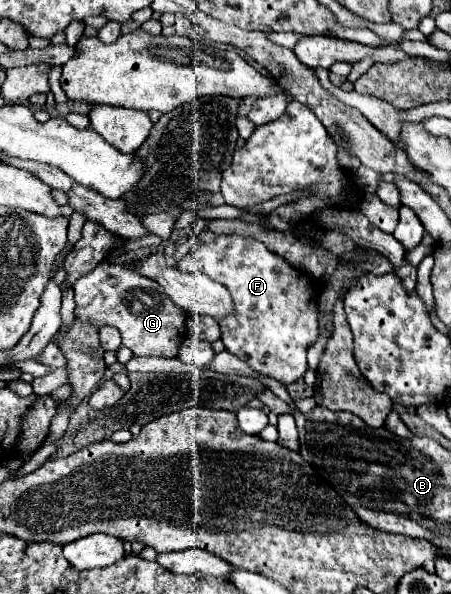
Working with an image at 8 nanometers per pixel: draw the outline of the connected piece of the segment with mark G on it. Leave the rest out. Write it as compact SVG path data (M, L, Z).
M99 264L93 272L81 276L75 284L75 316L81 318L91 318L93 324L105 326L115 326L121 332L123 338L123 346L127 346L133 356L159 356L159 358L175 358L179 352L179 342L187 338L187 318L189 314L183 312L181 308L177 308L169 296L165 296L165 292L161 292L161 286L145 276L141 276L139 272L131 270L127 264Z

